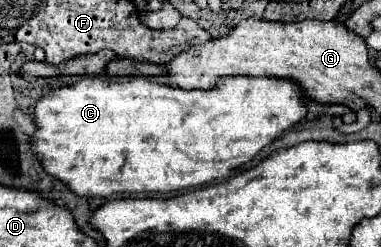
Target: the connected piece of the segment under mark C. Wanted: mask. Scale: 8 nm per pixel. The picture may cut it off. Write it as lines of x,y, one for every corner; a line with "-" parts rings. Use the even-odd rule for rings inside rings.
134,77
134,79
80,79
74,85
60,87
48,95
44,95
36,107
34,107
34,123
36,131
30,141
30,151
40,159
42,167
46,173
54,175
60,179
72,193
76,195
88,195
88,197
110,197
114,193
164,193
164,191
174,191
174,189
186,189
186,187
198,187
204,183
210,183
214,179
226,179
232,175
236,167
242,163
248,163
254,159
254,155
276,141
288,127
296,125
300,119
306,117
306,97
300,93
298,85
286,79
268,79
268,77
234,77
234,79
220,79
220,83
214,89
178,89
170,87
166,83
156,83
144,77

